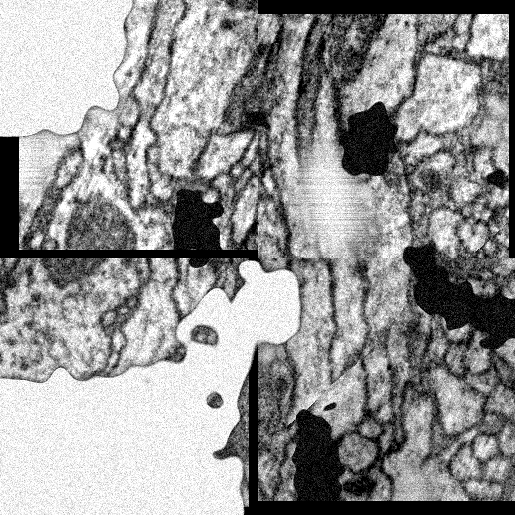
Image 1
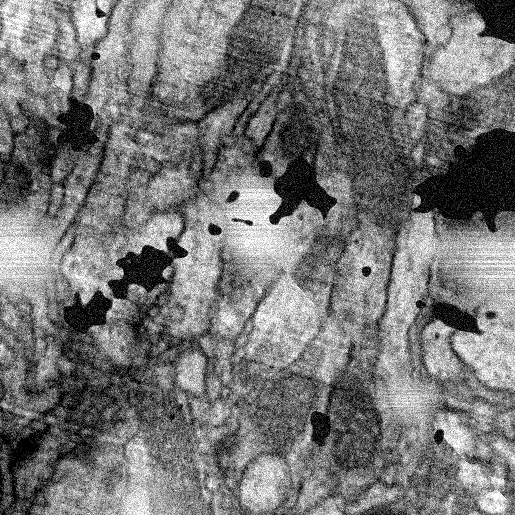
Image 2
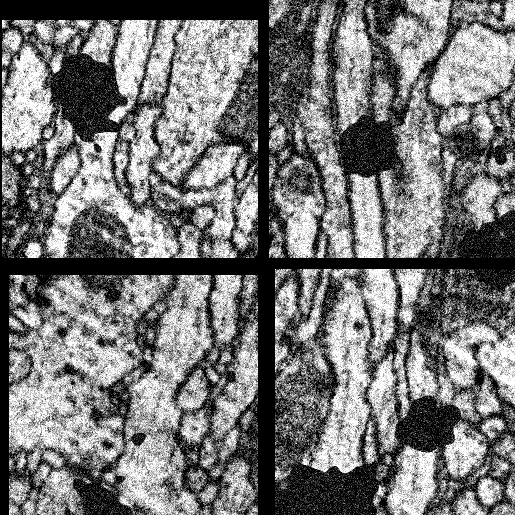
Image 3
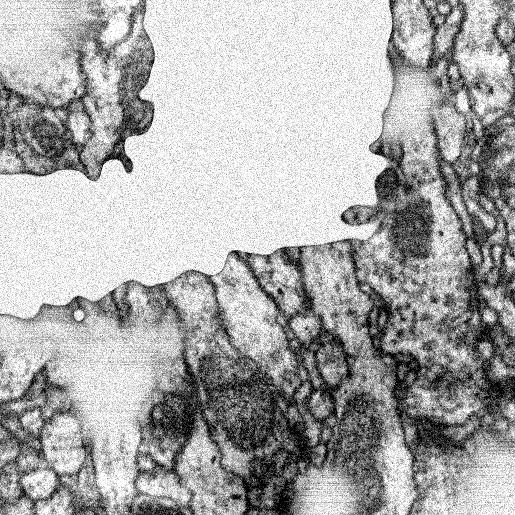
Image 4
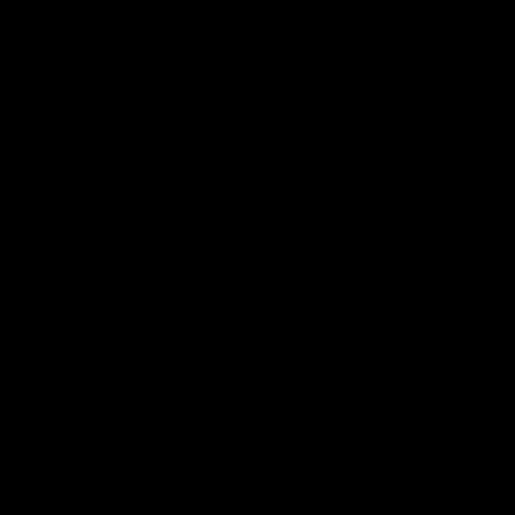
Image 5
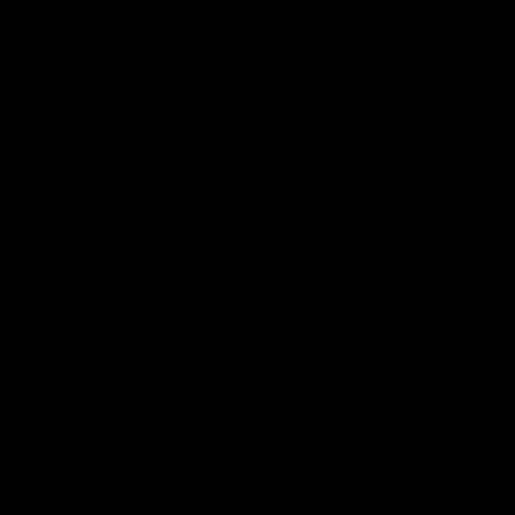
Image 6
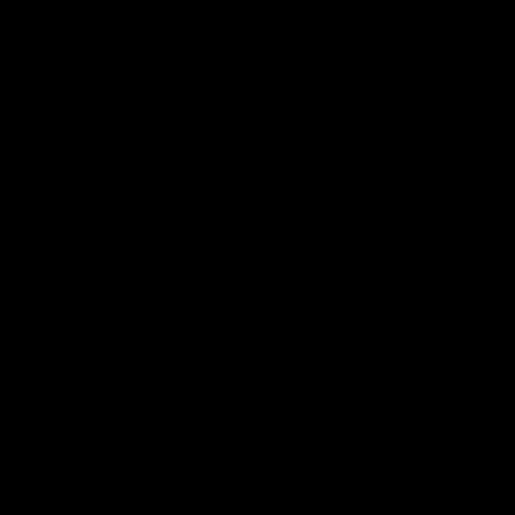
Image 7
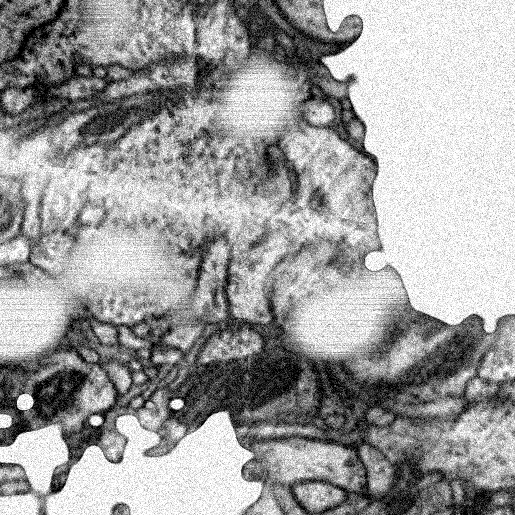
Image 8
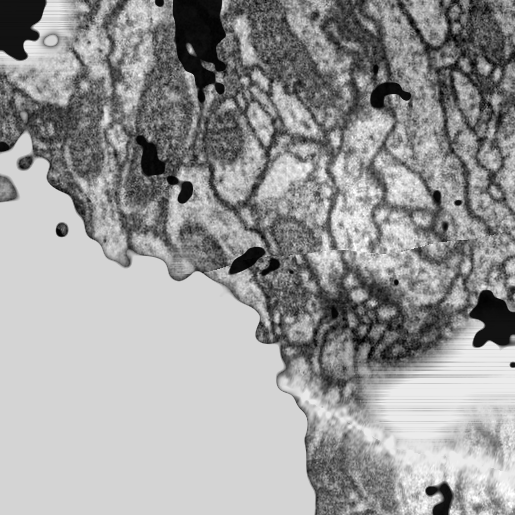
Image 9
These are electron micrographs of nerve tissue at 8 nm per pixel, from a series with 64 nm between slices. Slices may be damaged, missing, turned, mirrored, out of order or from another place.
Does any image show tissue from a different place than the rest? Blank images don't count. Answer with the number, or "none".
8

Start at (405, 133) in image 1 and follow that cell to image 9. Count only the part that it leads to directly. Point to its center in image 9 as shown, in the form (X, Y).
(42, 67)

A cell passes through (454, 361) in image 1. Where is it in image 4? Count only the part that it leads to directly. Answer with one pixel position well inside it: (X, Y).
(56, 400)

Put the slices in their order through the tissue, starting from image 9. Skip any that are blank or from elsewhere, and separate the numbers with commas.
9, 2, 4, 3, 1

